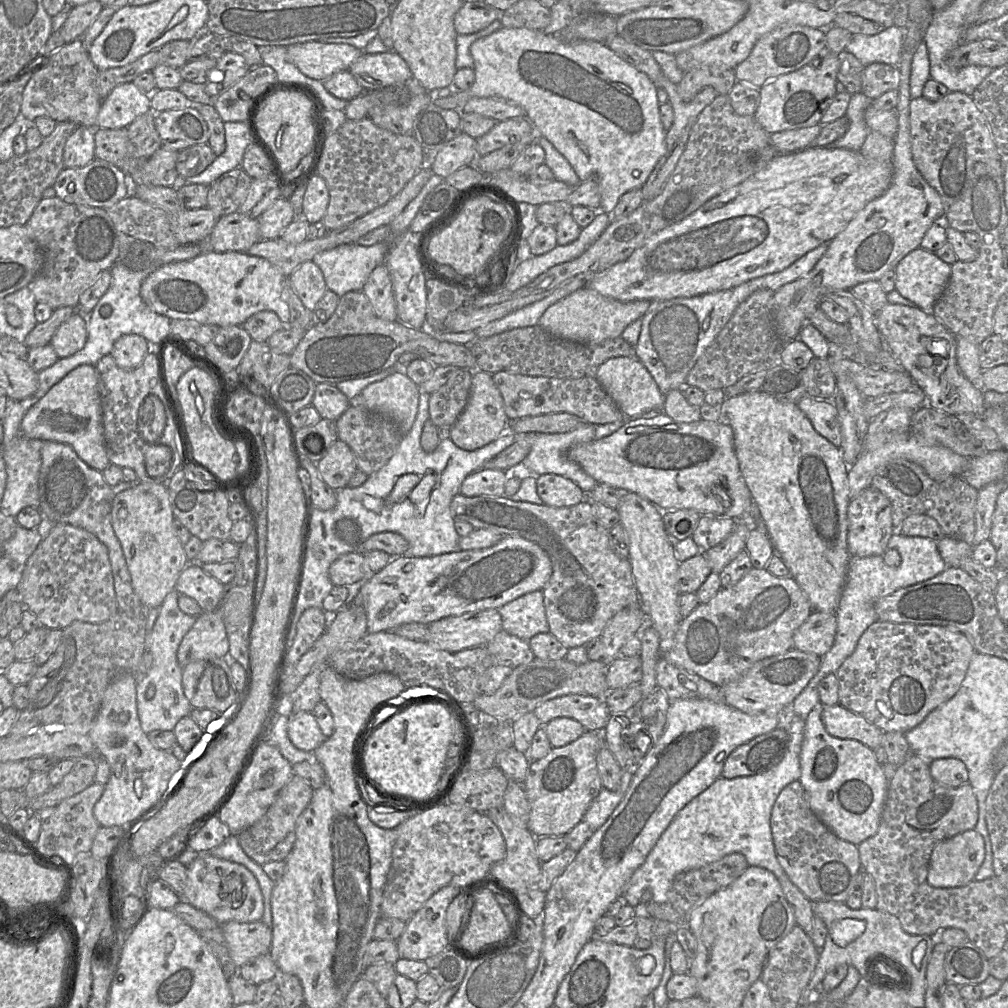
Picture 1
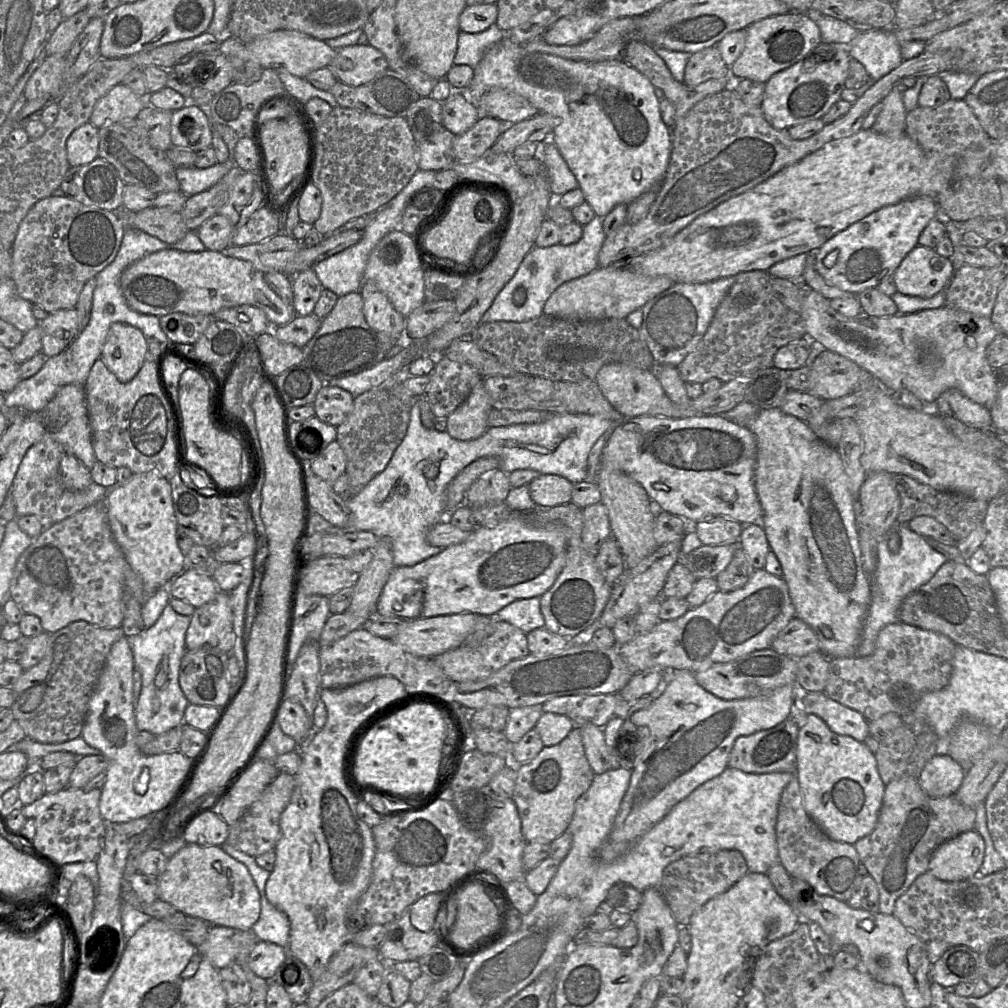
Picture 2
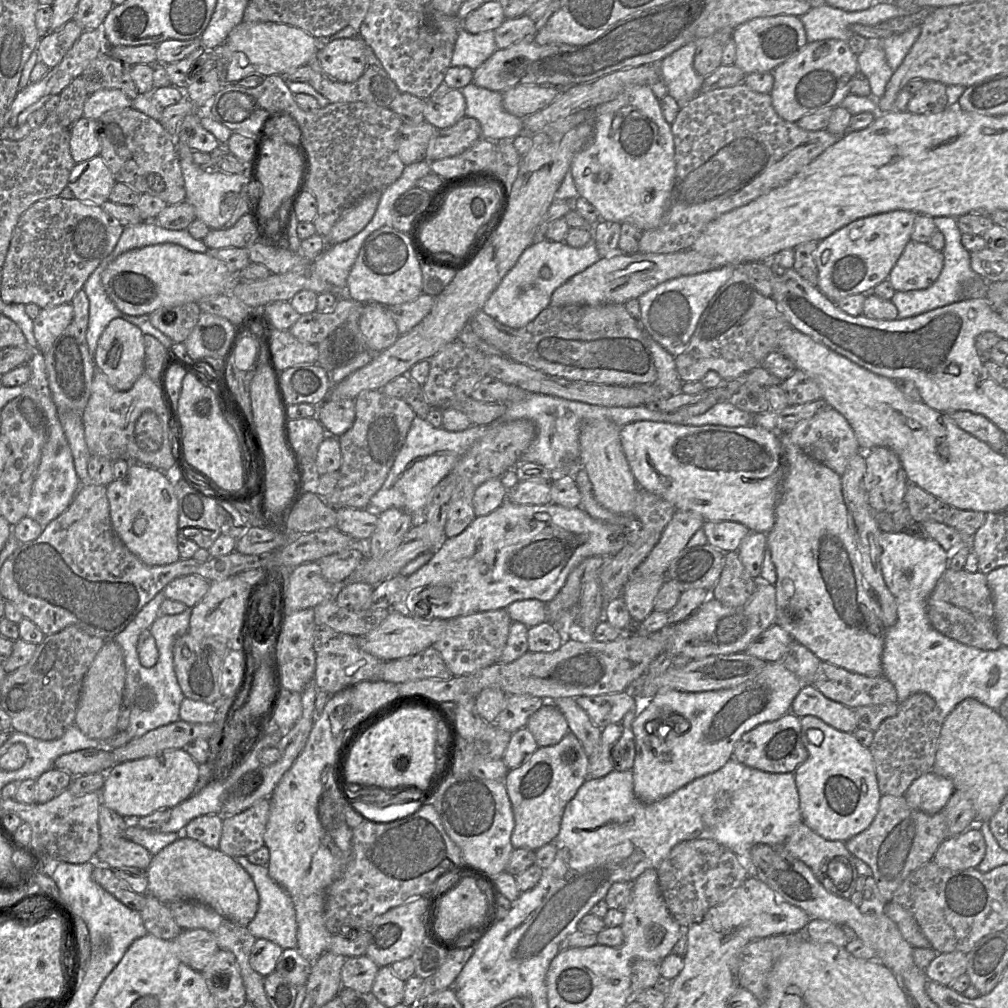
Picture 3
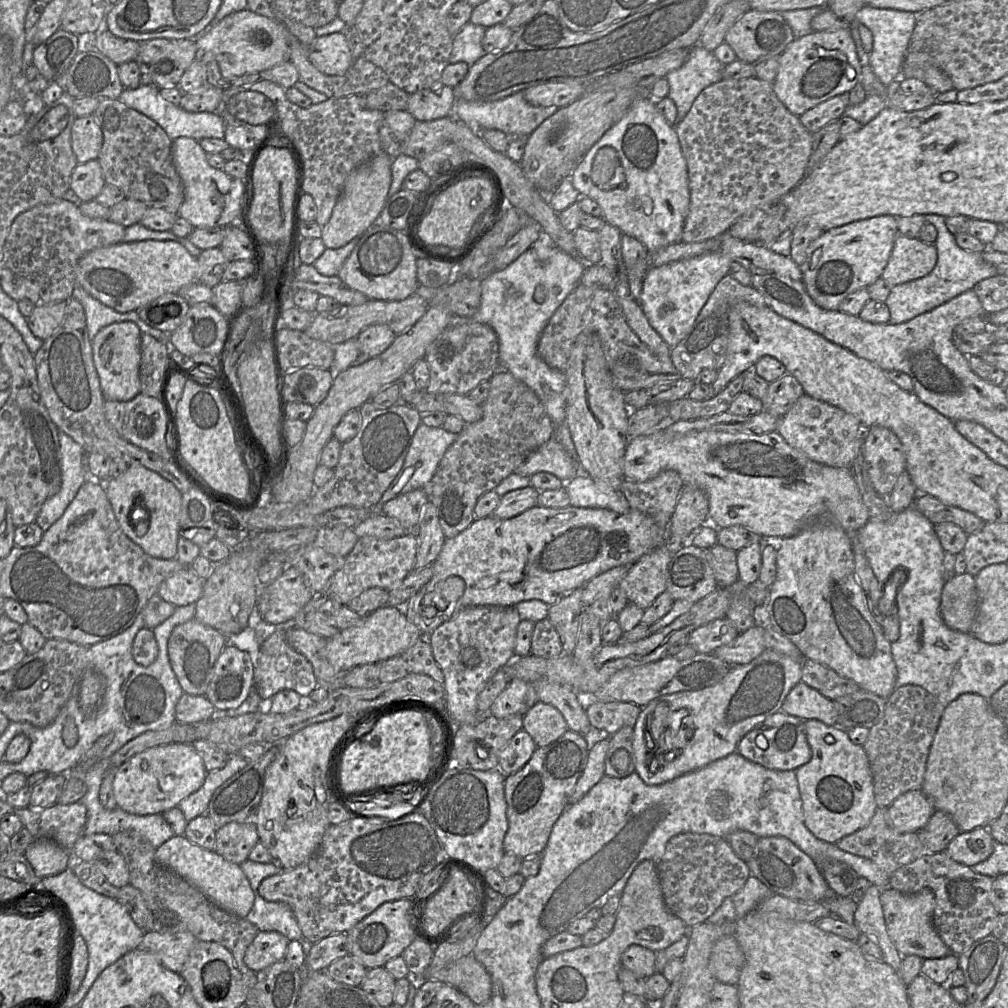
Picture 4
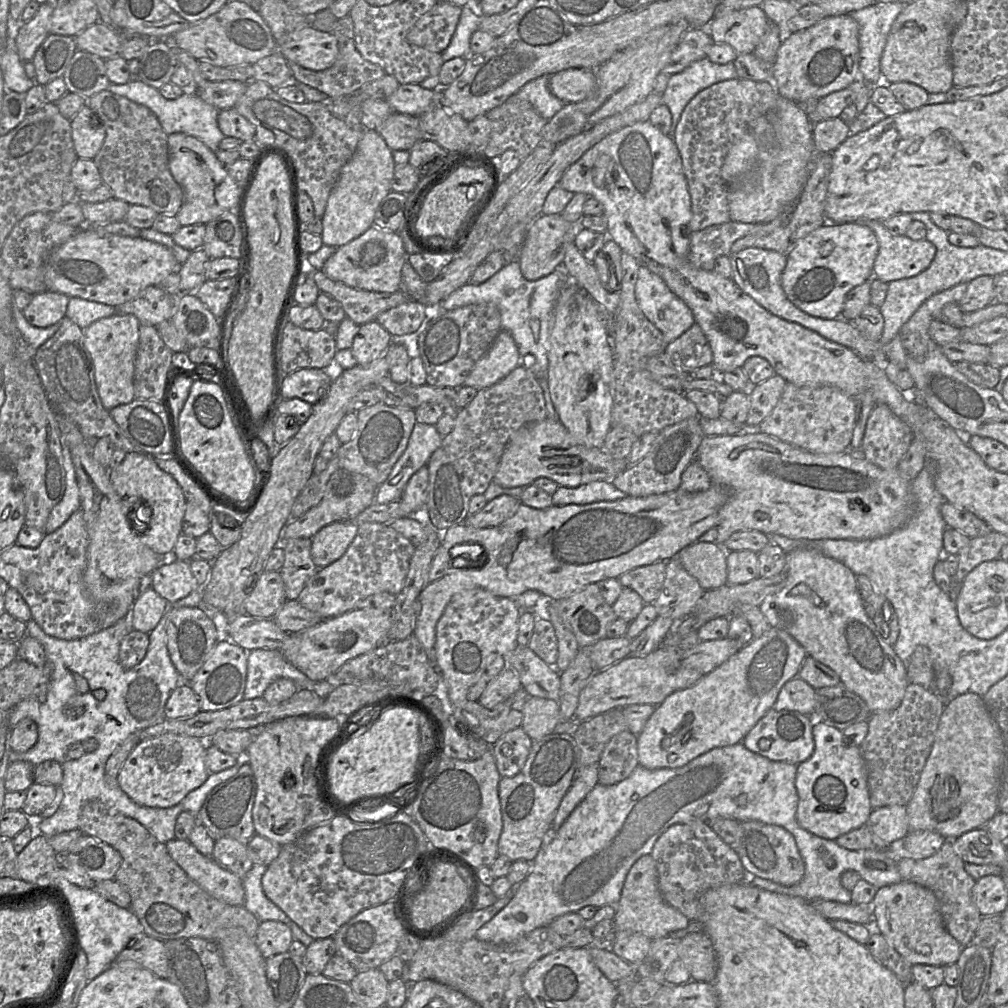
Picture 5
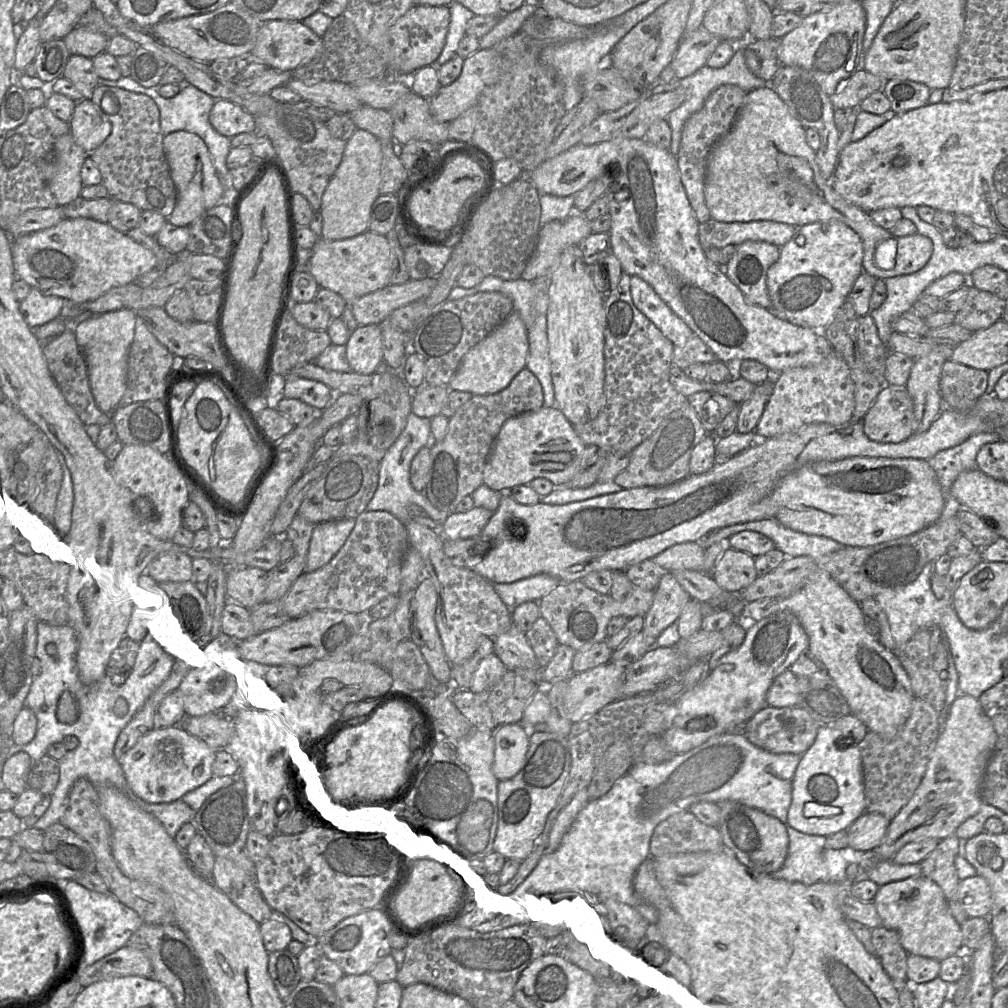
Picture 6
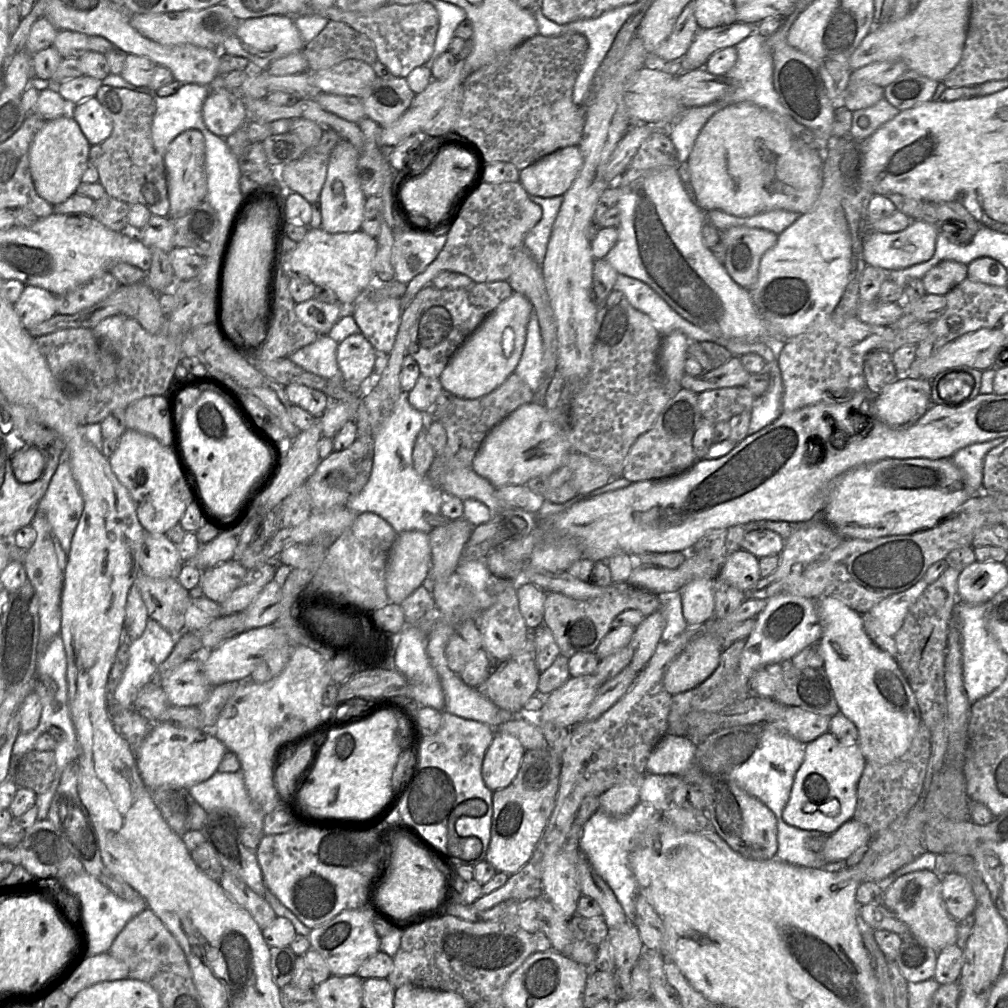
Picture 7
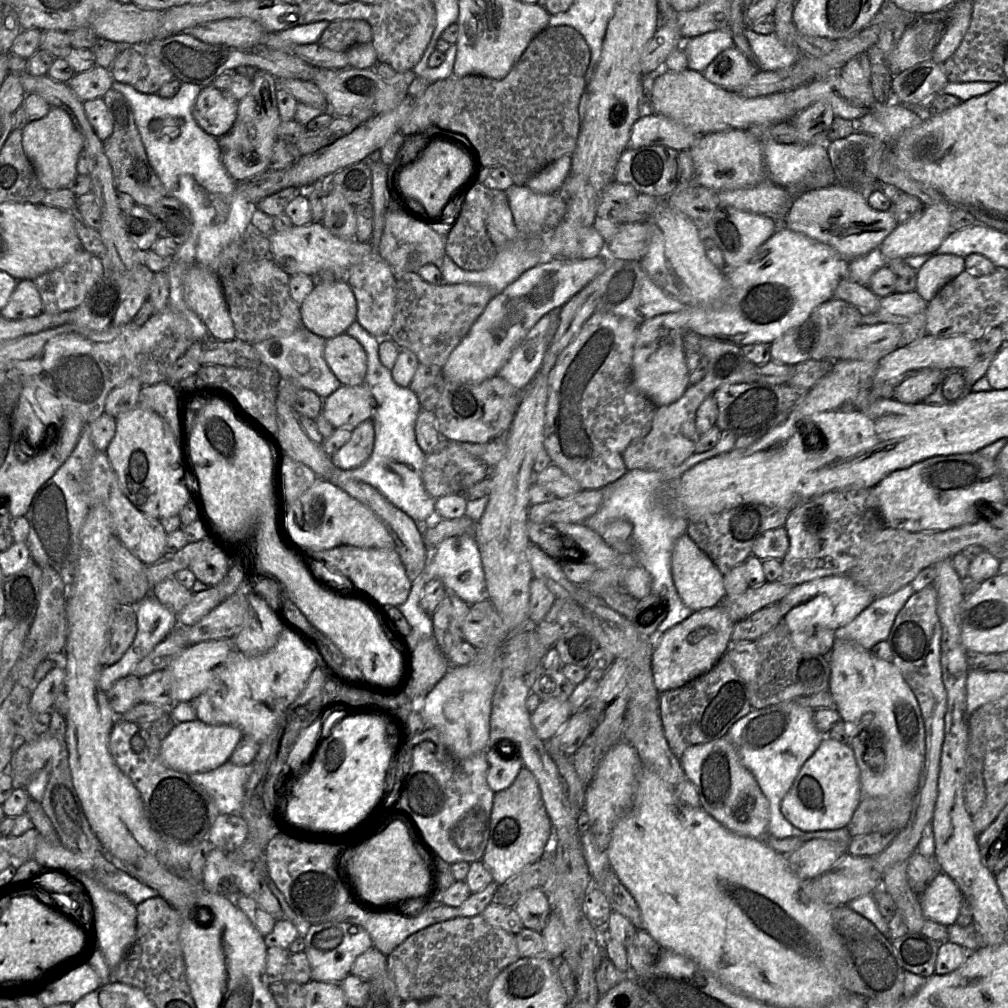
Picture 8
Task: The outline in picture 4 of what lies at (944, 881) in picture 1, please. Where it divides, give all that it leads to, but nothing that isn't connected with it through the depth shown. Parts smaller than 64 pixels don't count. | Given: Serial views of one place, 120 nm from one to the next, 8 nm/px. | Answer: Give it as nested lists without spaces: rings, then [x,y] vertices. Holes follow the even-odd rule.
[[[987,828],[960,832],[945,852],[957,863],[972,867],[986,860],[993,852],[994,840]]]

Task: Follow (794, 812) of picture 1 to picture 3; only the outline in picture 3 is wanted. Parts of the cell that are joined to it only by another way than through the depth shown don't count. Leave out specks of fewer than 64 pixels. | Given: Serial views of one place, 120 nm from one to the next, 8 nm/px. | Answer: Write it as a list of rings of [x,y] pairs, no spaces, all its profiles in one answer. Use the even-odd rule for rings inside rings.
[[[801,821],[793,828],[783,845],[791,855],[812,870],[828,892],[846,899],[853,894],[859,874],[854,863],[854,856],[846,848],[845,842],[826,840]]]

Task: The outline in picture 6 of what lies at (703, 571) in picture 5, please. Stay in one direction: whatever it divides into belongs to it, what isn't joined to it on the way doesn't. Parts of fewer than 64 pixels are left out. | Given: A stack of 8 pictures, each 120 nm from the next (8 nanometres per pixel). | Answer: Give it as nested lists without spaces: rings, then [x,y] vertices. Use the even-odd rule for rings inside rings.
[[[697,542],[676,544],[655,556],[652,561],[665,571],[704,571],[705,549]]]

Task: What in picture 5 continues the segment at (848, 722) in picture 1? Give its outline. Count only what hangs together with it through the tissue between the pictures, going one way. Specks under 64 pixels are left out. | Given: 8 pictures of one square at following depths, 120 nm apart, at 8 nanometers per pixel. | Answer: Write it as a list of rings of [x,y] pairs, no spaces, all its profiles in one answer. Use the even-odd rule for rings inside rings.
[[[796,676],[783,685],[773,709],[796,711],[813,716],[817,705],[815,690],[799,676]]]

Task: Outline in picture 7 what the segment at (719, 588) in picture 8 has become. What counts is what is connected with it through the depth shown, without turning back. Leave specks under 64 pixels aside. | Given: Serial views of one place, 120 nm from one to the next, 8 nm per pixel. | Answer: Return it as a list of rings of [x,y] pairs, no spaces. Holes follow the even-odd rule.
[[[695,579],[681,590],[682,613],[689,627],[697,626],[714,618],[715,581]]]

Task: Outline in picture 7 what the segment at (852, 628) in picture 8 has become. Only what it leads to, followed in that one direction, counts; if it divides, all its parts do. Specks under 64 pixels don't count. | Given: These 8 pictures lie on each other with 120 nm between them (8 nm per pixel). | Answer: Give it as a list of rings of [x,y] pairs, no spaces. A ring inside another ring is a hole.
[[[921,579],[906,591],[893,594],[879,603],[865,614],[864,626],[867,634],[881,632],[888,637],[894,637],[901,628],[910,606],[927,588],[928,584]]]

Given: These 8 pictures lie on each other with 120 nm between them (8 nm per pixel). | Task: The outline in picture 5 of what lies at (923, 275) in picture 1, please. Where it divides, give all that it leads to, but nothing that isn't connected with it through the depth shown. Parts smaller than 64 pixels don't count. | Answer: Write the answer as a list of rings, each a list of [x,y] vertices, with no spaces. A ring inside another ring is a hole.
[[[867,220],[848,223],[864,223],[875,233],[879,250],[873,266],[873,277],[887,284],[894,280],[918,275],[930,266],[936,255],[936,246],[932,242],[927,239],[913,240],[905,235],[894,235],[885,227],[882,221]]]

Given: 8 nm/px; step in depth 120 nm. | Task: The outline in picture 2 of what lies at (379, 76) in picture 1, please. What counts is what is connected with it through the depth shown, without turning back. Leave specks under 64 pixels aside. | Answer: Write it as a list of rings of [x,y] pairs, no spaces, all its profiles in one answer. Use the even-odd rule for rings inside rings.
[[[359,43],[337,50],[328,68],[338,81],[350,86],[361,86],[389,68],[382,52],[370,44]]]

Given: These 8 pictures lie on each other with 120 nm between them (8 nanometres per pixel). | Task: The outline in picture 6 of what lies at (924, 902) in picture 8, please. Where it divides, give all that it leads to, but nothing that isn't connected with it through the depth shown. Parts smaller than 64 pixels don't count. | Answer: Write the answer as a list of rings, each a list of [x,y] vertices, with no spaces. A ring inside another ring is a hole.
[[[982,876],[968,877],[960,881],[956,900],[969,918],[989,917],[992,910],[992,892]]]

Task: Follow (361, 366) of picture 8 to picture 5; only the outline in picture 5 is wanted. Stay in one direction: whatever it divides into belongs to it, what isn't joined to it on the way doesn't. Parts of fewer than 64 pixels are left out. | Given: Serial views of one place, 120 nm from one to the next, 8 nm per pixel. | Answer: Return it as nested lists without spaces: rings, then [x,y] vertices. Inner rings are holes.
[[[371,321],[360,326],[350,350],[358,365],[369,365],[378,360],[394,341],[382,325]]]

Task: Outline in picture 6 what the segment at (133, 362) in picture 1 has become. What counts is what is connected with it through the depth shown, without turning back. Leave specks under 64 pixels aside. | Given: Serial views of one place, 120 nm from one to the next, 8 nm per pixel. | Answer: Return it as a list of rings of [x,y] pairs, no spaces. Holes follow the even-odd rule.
[[[129,308],[93,315],[82,322],[70,322],[88,367],[95,403],[104,413],[113,413],[126,390],[128,354],[134,339],[137,313]]]

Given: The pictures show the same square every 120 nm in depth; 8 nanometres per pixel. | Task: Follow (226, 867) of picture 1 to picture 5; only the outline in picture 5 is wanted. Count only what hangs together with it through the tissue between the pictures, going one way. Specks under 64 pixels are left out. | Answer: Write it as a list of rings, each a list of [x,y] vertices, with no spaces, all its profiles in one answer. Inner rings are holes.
[[[170,840],[166,848],[173,860],[214,898],[233,906],[244,906],[243,880],[201,854],[188,840]]]

